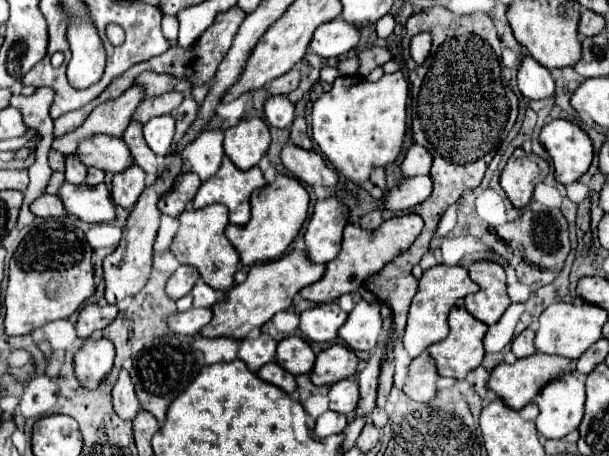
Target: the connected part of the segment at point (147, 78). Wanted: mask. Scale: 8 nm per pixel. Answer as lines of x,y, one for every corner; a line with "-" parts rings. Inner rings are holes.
141,73
133,85
145,85
145,91
143,91
143,99
147,97
153,97
153,95
163,95
171,89
177,89
177,91
185,91
185,89
191,89
191,83
183,77
183,79
175,79
175,77
169,77
169,75
157,75
157,73

